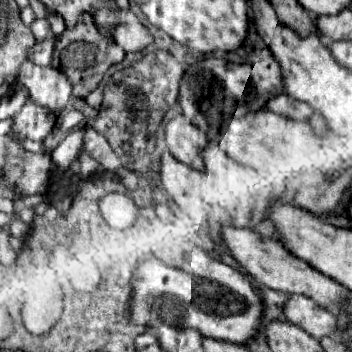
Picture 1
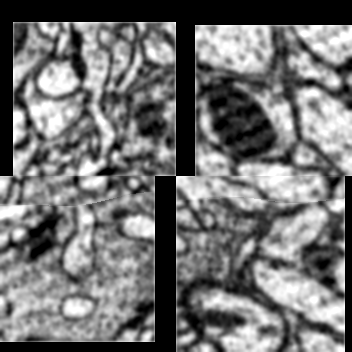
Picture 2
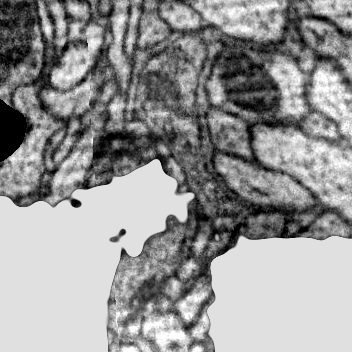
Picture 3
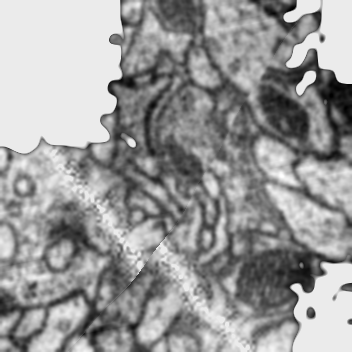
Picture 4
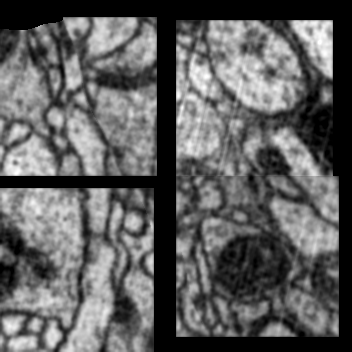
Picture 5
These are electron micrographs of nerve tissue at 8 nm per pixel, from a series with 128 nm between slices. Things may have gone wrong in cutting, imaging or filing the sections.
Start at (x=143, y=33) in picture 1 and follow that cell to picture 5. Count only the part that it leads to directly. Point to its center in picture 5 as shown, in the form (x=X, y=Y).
(x=199, y=67)

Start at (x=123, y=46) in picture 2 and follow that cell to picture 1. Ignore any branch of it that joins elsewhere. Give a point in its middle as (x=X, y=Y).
(x=81, y=53)

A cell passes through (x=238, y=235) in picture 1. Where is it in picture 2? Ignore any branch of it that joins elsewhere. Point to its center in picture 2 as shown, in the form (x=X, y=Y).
(x=286, y=287)

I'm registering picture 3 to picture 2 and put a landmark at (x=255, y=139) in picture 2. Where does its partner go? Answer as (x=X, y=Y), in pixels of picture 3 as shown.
(x=252, y=92)

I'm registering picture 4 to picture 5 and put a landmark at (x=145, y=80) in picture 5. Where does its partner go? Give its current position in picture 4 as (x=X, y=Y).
(x=155, y=86)

